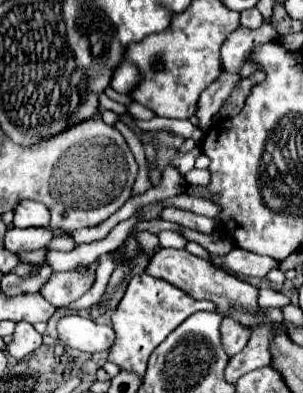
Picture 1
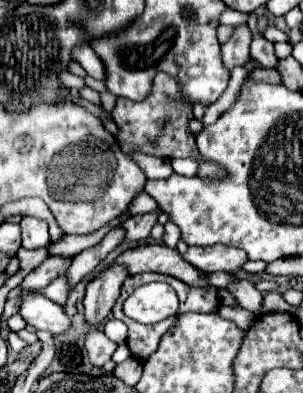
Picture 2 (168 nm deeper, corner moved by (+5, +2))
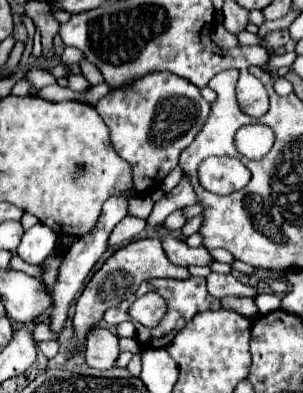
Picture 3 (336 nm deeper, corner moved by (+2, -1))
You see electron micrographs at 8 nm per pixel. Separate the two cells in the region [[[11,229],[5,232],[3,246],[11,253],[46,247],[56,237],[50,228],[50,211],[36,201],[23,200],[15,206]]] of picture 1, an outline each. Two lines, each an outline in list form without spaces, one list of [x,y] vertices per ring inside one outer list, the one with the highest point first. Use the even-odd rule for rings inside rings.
[[[19,201],[14,210],[13,225],[19,228],[50,226],[50,211],[36,201]]]
[[[17,226],[7,229],[5,232],[3,246],[11,253],[23,253],[46,247],[56,237],[50,226],[46,227],[25,227]]]

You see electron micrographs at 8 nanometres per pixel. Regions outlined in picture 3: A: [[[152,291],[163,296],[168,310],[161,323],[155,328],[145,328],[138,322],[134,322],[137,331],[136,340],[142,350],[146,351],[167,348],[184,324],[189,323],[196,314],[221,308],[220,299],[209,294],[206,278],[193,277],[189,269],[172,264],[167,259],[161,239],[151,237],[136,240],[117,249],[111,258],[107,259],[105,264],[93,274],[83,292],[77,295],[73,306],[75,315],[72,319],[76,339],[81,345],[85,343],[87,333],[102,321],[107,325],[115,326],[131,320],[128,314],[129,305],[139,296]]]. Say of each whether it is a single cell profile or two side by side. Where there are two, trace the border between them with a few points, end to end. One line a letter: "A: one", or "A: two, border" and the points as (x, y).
A: two, border (192, 275), (181, 279), (145, 279), (136, 290), (109, 308), (102, 315), (102, 320)

